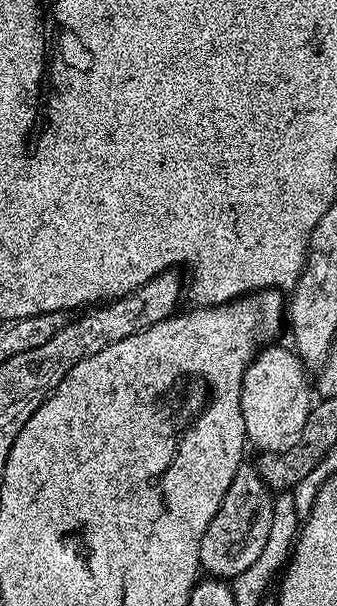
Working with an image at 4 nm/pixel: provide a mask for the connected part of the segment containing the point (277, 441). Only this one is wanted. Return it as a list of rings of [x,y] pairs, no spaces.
[[[279,344],[264,347],[242,376],[241,412],[247,439],[264,453],[291,448],[301,436],[313,405],[311,384],[297,353],[275,345]]]

